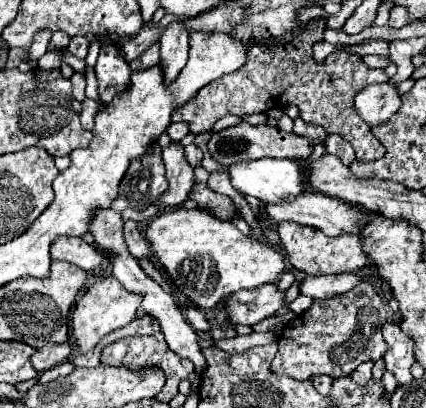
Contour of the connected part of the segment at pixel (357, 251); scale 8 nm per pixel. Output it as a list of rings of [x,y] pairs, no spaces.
[[[294,221],[278,223],[278,235],[284,243],[288,259],[294,269],[306,271],[308,275],[336,275],[336,273],[354,273],[368,263],[368,255],[362,251],[362,241],[356,235],[328,237],[320,229],[298,225]]]

